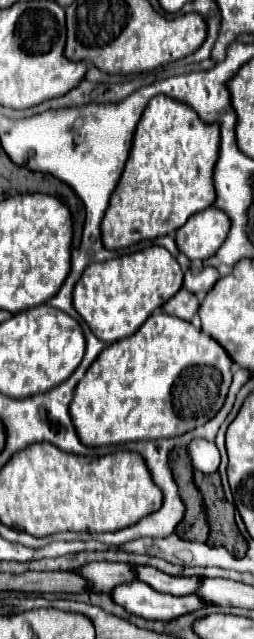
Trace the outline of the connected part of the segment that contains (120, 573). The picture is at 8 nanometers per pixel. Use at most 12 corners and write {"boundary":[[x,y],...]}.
{"boundary":[[92,562],[78,572],[92,592],[134,582],[132,564]]}

